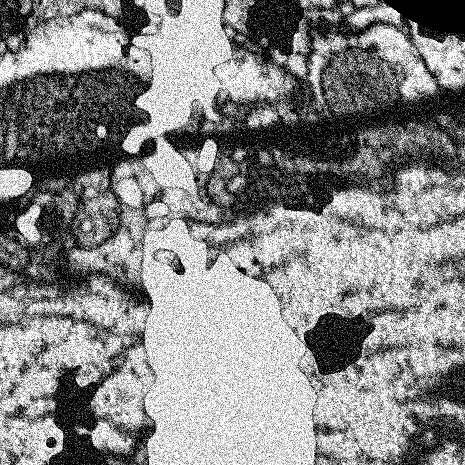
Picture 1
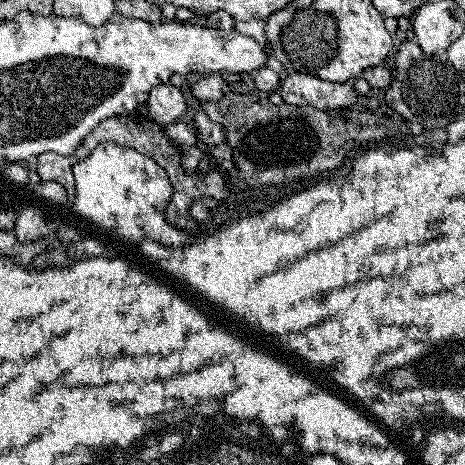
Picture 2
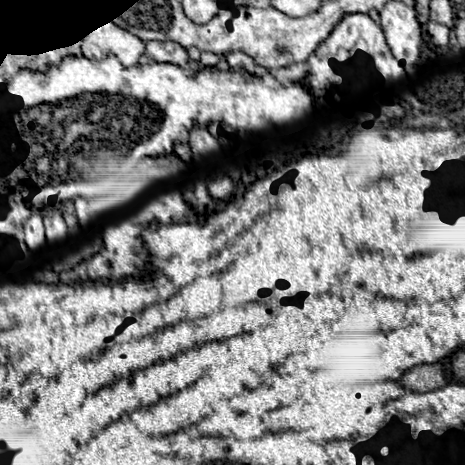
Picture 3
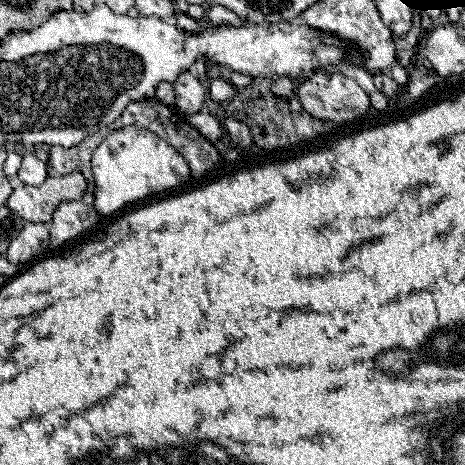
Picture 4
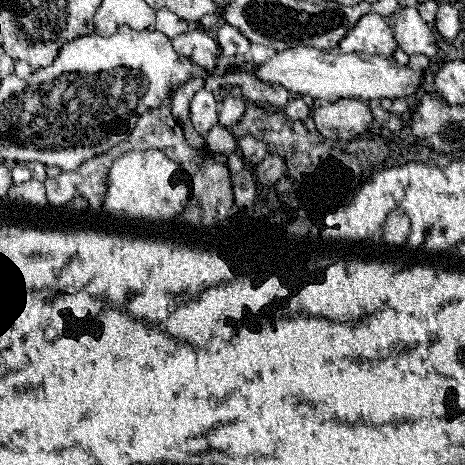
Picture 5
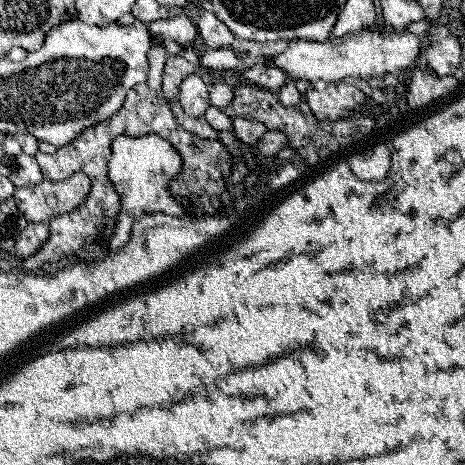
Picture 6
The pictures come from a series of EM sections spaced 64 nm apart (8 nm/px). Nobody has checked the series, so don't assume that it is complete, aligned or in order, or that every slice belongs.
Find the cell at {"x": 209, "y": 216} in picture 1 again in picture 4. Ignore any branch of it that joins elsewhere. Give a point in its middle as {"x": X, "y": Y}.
{"x": 139, "y": 176}

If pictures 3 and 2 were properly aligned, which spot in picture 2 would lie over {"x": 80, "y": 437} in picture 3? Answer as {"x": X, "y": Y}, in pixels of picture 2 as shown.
{"x": 64, "y": 403}

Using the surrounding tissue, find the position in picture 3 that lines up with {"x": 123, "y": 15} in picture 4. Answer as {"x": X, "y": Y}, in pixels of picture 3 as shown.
{"x": 135, "y": 63}

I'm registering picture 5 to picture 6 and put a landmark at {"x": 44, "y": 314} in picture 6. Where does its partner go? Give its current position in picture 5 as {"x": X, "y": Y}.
{"x": 47, "y": 262}

